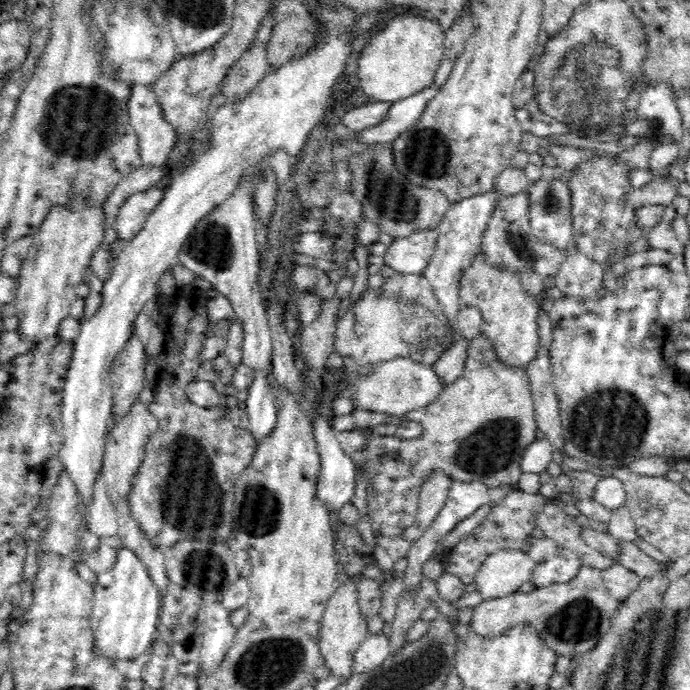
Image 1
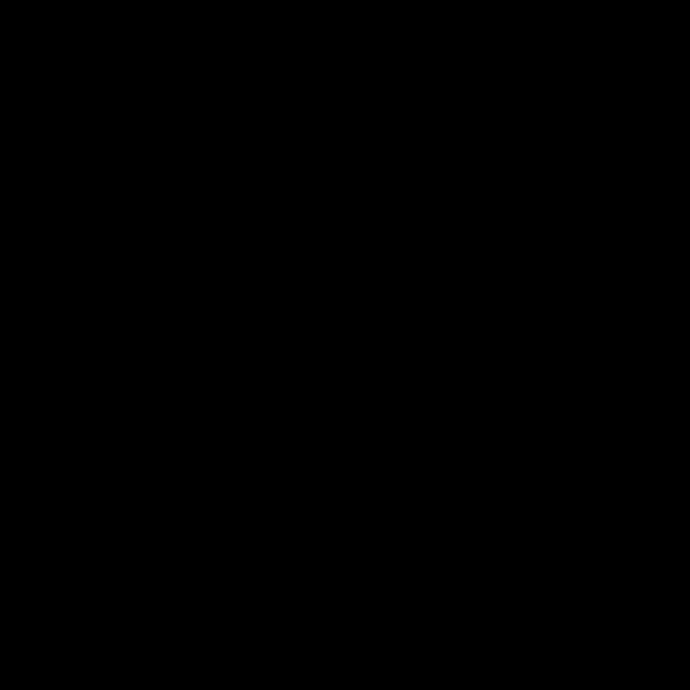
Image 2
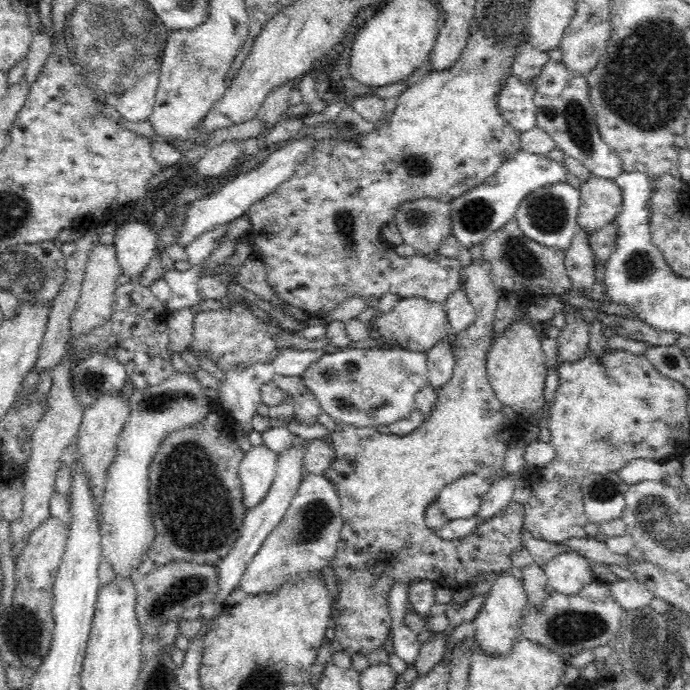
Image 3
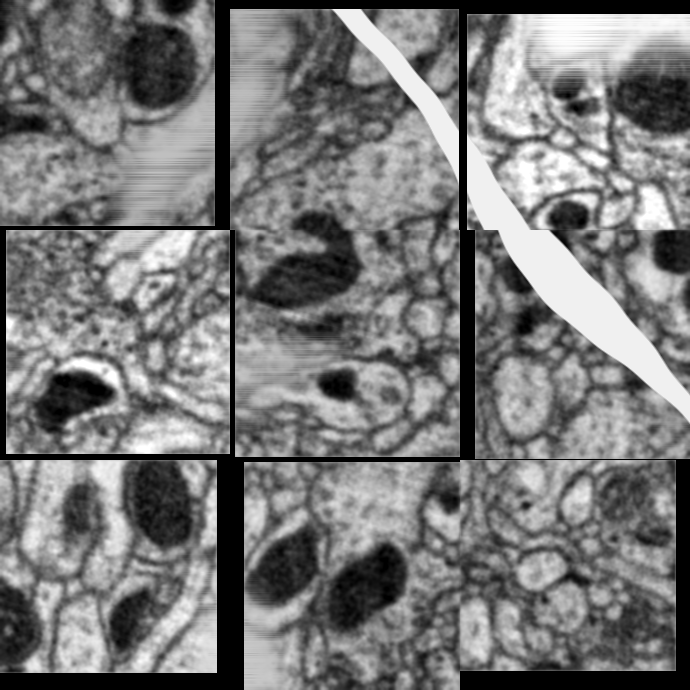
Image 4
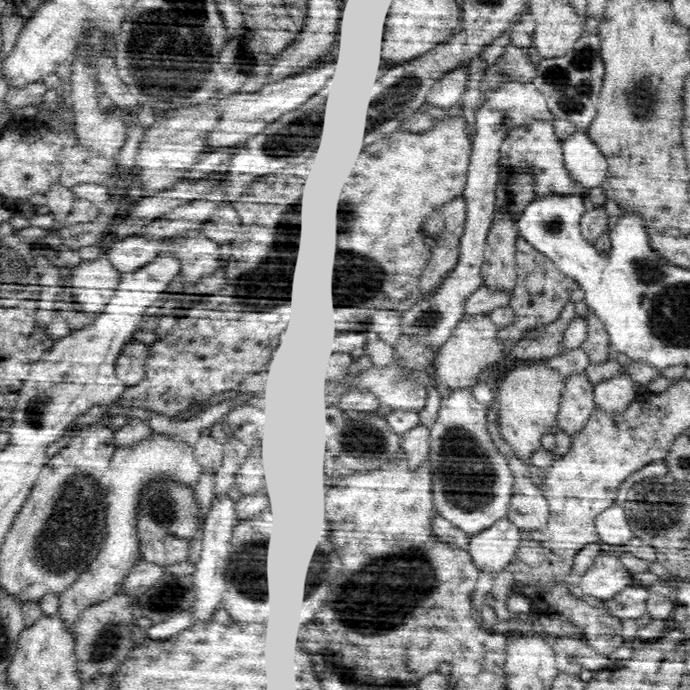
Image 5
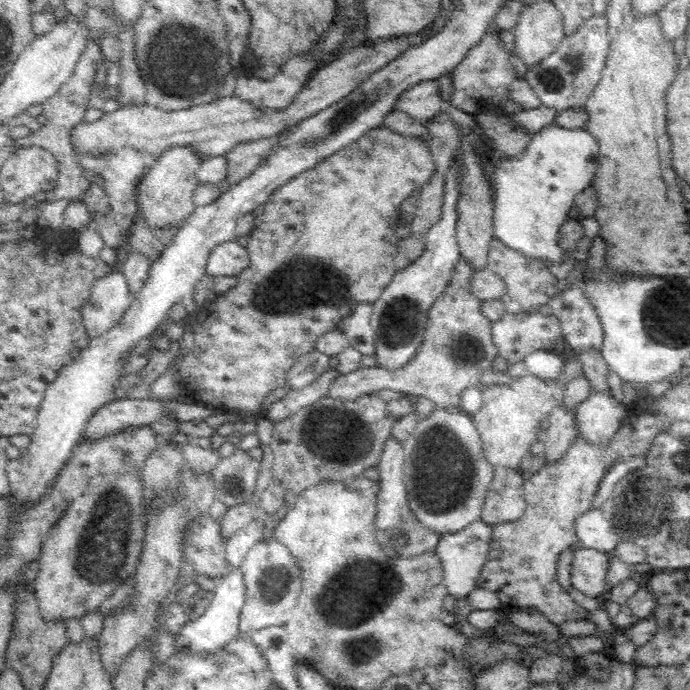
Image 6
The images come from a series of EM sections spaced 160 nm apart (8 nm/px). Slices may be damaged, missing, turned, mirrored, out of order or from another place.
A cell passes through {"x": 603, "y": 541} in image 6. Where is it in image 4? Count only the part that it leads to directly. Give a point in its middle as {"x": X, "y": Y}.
{"x": 576, "y": 503}

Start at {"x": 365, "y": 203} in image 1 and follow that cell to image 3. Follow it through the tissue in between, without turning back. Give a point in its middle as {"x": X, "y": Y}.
{"x": 425, "y": 224}

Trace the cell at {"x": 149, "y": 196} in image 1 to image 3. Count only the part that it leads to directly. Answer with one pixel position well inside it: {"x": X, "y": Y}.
{"x": 135, "y": 244}

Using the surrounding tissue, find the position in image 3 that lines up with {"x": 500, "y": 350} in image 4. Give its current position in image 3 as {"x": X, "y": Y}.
{"x": 500, "y": 340}

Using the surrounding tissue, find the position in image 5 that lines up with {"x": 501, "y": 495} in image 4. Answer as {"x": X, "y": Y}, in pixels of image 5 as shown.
{"x": 545, "y": 506}

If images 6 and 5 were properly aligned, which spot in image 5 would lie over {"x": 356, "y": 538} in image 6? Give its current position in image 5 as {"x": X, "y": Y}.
{"x": 381, "y": 542}

